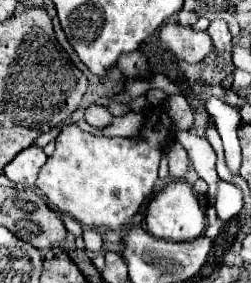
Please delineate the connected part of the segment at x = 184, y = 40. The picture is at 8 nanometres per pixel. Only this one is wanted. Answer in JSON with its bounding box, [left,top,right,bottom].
[160,22,212,64]

